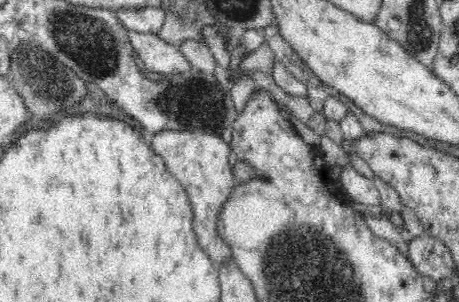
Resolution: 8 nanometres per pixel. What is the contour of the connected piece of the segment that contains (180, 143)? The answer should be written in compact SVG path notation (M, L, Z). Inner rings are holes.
M163 130L155 133L150 145L187 194L192 212L192 229L201 248L216 265L222 263L224 259L232 260L229 247L216 229L216 215L237 184L229 167L229 156L232 151L229 141L213 132Z

